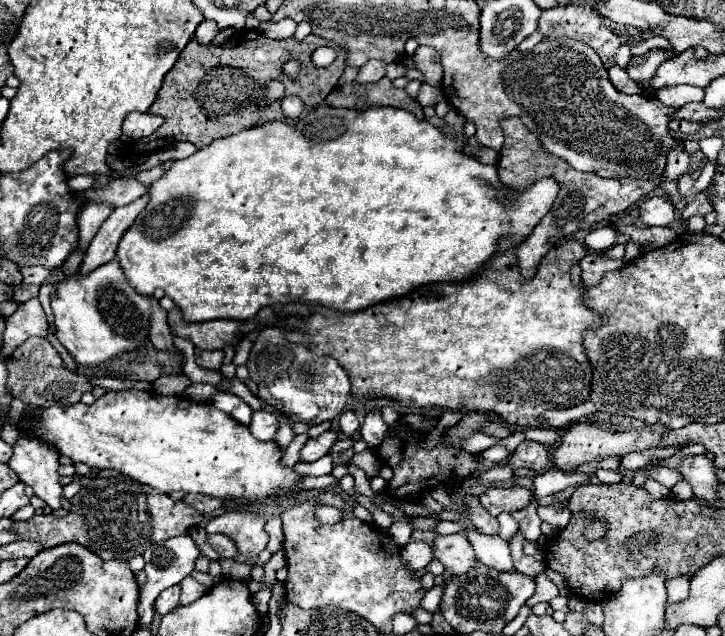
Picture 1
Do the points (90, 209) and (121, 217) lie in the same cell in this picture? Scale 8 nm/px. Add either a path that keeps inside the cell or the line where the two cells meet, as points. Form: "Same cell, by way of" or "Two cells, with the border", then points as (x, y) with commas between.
Two cells, with the border (87, 249), (100, 226), (112, 214), (113, 208)

